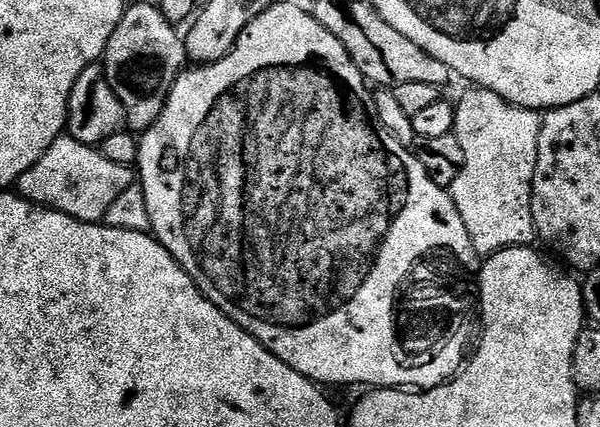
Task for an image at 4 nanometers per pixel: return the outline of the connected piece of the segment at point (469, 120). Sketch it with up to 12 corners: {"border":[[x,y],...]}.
{"border":[[470,87],[448,192],[485,259],[529,246],[542,113]]}

